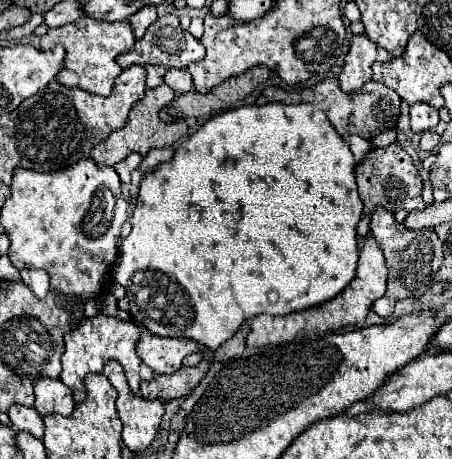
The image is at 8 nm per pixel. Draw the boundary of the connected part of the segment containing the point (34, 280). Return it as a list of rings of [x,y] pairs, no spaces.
[[[22,269],[20,271],[22,281],[38,293],[38,297],[46,297],[50,291],[50,273],[46,269]]]

